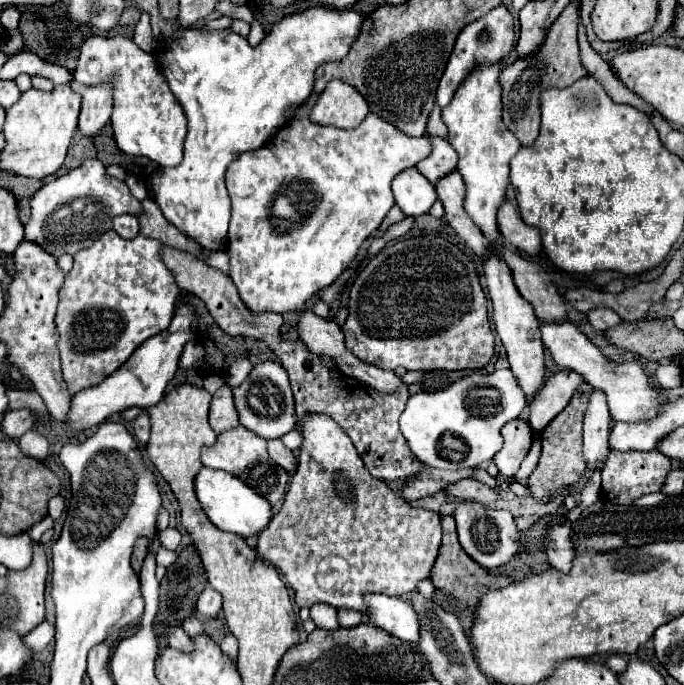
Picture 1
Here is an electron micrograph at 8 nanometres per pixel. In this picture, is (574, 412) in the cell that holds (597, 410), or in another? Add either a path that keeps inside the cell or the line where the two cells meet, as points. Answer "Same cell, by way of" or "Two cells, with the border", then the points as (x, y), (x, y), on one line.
Two cells, with the border (587, 466), (586, 463), (583, 461), (582, 454), (583, 421), (584, 416), (587, 412), (590, 396), (592, 395), (592, 392), (595, 389)

